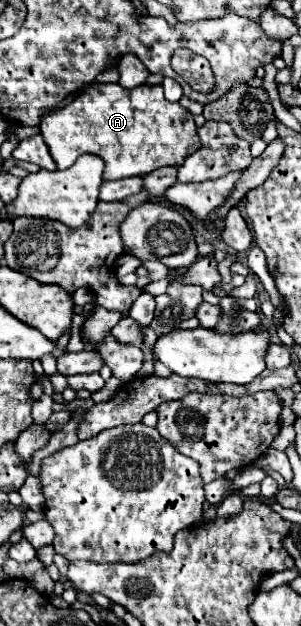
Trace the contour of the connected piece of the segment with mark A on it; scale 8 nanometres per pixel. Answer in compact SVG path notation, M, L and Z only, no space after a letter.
M101 83L89 87L81 97L61 111L47 113L41 121L41 135L49 147L57 169L69 169L79 155L93 153L107 165L103 179L143 177L155 169L175 165L199 149L193 115L179 103L163 97L163 87L123 89L119 83Z

